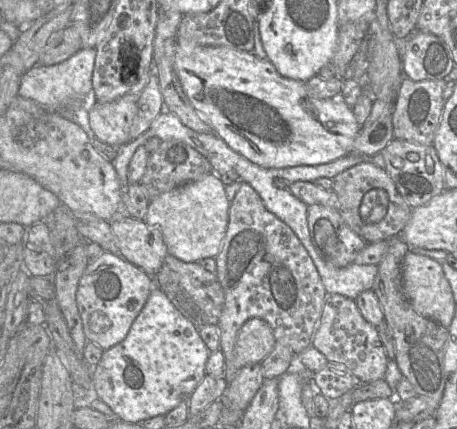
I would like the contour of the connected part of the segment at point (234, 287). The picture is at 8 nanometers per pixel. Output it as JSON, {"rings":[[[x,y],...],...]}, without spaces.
{"rings":[[[246,182],[236,193],[229,208],[229,221],[223,243],[217,255],[216,275],[225,295],[225,303],[217,324],[220,350],[225,357],[224,378],[229,383],[238,370],[234,367],[234,350],[240,328],[251,318],[260,318],[270,326],[276,343],[288,347],[298,355],[312,346],[320,321],[327,292],[308,252],[294,232],[274,214],[269,212],[257,192]]]}

